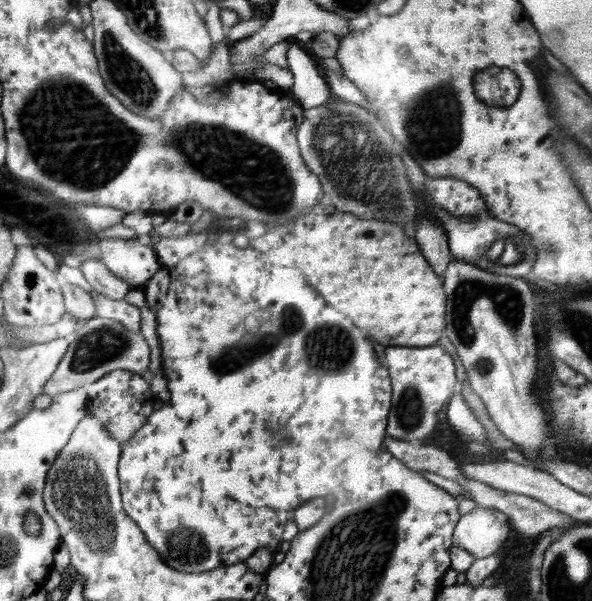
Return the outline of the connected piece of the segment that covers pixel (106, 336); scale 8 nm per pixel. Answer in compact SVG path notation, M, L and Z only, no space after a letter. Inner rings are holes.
M95 316L81 330L76 330L76 335L77 340L70 341L71 346L68 346L60 365L55 369L52 378L45 383L43 389L46 395L53 397L62 392L77 390L117 369L142 376L148 373L151 349L140 332L130 331L116 320Z

